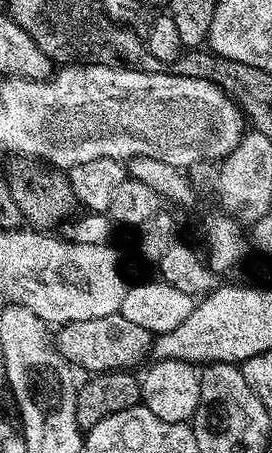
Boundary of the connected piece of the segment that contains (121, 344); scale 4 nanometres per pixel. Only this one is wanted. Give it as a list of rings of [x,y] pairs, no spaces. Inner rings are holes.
[[[117,313],[110,317],[94,317],[94,321],[65,323],[55,332],[54,342],[73,368],[84,370],[84,373],[99,373],[136,369],[144,358],[147,360],[151,356],[153,338],[154,335],[137,322]]]

